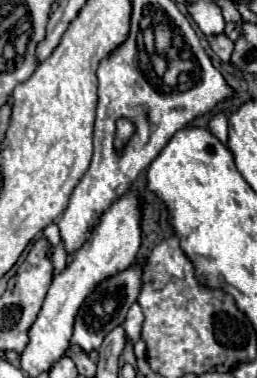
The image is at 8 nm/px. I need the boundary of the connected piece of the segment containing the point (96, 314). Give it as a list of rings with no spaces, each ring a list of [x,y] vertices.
[[[130,266],[128,270],[104,280],[102,284],[98,284],[98,288],[86,298],[86,302],[82,304],[78,316],[76,316],[76,324],[74,324],[74,336],[72,336],[72,344],[78,344],[82,350],[90,352],[90,350],[98,350],[104,336],[124,324],[126,312],[132,306],[132,302],[136,302],[138,294],[142,288],[142,266]]]

